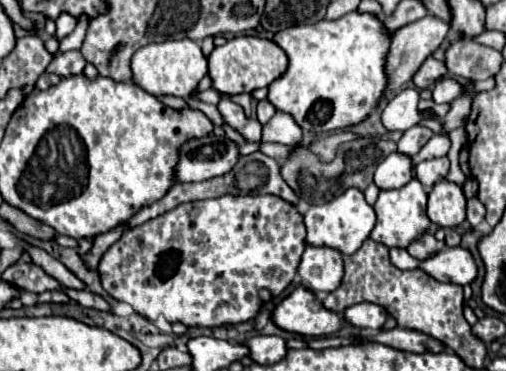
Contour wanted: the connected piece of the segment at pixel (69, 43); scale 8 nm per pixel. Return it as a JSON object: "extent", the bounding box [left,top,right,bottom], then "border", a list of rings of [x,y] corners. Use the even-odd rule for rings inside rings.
{"extent":[60,22,88,52],"border":[[[78,22],[76,30],[72,34],[68,34],[66,38],[62,38],[60,42],[60,52],[66,52],[66,50],[78,50],[84,42],[84,34],[86,34],[86,28],[88,24],[86,22]]]}

